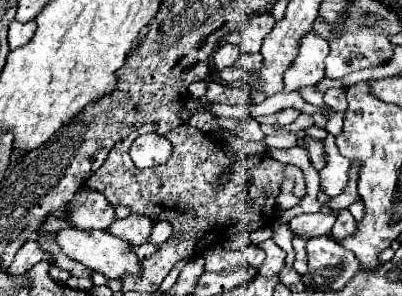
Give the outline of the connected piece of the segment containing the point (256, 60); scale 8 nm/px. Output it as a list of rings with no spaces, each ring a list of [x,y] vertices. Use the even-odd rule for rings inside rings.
[[[243,52],[241,54],[241,58],[235,62],[237,66],[241,66],[243,70],[255,70],[255,68],[259,68],[259,64],[261,64],[261,54],[257,52],[257,54],[247,54],[247,52]]]

